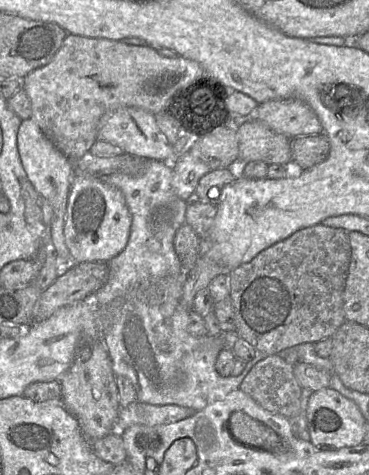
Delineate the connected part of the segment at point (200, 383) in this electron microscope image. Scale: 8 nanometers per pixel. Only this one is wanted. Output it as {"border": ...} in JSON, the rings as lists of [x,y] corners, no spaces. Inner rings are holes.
{"border":[[[144,160],[140,175],[113,173],[100,177],[124,194],[132,221],[125,249],[107,263],[109,278],[93,298],[102,309],[103,342],[112,361],[113,372],[115,376],[123,376],[131,381],[137,393],[136,402],[160,406],[177,405],[199,411],[239,389],[243,379],[261,360],[254,362],[253,358],[248,361],[238,376],[222,377],[216,371],[215,363],[220,351],[229,348],[227,340],[221,336],[196,336],[188,331],[189,311],[182,308],[179,303],[187,272],[183,270],[175,251],[174,237],[178,229],[186,224],[189,202],[182,200],[174,192],[173,172],[173,164]],[[136,287],[144,289],[143,293],[147,293],[146,302],[139,299],[121,301]]]}

